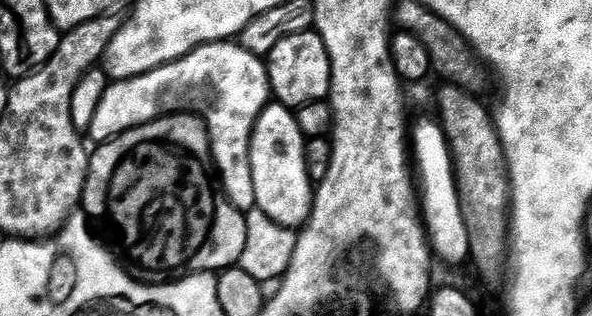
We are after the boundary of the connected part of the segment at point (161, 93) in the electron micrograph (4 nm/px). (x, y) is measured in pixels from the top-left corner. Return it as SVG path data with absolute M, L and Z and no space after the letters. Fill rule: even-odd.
M221 41L205 43L181 59L166 63L154 71L145 72L130 79L118 79L107 86L98 103L95 115L88 128L89 142L94 145L115 139L125 131L131 131L153 119L160 119L182 113L182 105L198 101L204 89L214 91L214 103L228 103L232 113L248 115L246 121L256 122L260 113L271 102L270 72L259 56L253 55L237 42Z

